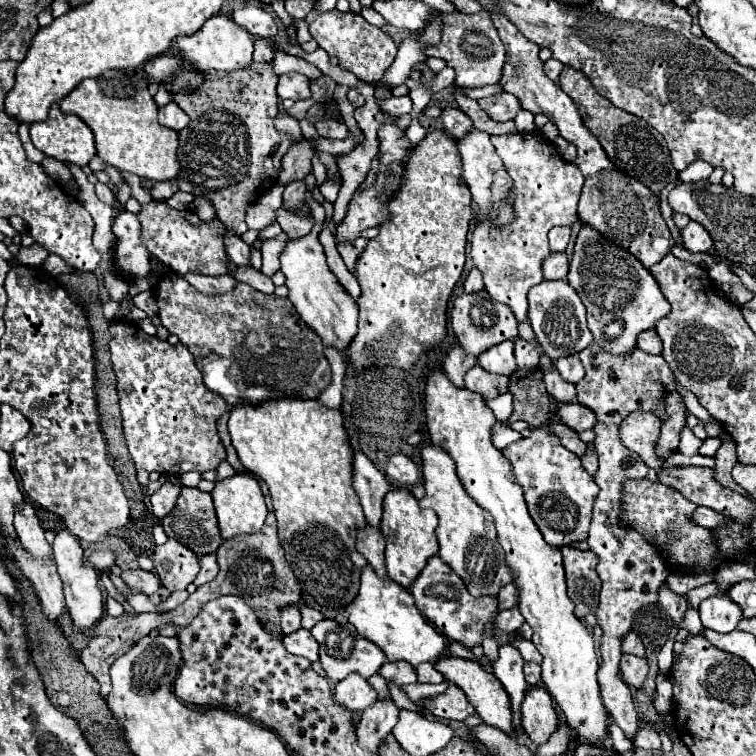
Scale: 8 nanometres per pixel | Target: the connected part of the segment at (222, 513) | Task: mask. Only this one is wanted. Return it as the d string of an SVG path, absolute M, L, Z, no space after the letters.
M233 475L231 479L215 483L215 489L211 491L217 519L219 519L219 529L221 537L229 539L235 535L245 535L245 533L255 533L263 527L265 517L267 517L267 507L263 501L261 487L255 477L251 475Z

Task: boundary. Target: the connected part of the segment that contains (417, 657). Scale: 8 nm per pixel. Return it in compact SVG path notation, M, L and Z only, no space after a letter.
M371 565L361 569L361 587L357 597L345 607L349 623L357 633L373 641L387 657L387 661L409 661L413 667L419 663L435 661L447 651L445 637L435 631L435 627L419 613L415 601L407 589L397 585L393 579L381 579Z

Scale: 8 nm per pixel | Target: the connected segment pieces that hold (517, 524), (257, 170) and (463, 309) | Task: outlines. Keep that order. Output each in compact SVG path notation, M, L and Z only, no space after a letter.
M435 369L435 371L429 373L427 383L425 383L425 415L427 415L427 427L429 427L431 441L437 443L437 445L441 443L441 447L451 455L451 459L457 465L457 475L459 475L465 491L471 493L471 497L483 509L487 509L495 519L497 539L499 539L501 547L505 549L507 565L515 573L515 583L519 587L521 615L531 625L531 629L533 629L533 639L531 641L535 643L535 647L543 655L541 669L543 669L543 683L545 683L547 691L557 701L561 711L569 717L569 723L579 733L581 743L601 747L605 743L607 735L609 735L609 731L607 731L609 719L607 719L607 711L603 707L601 693L599 693L599 683L597 683L599 661L597 661L597 655L595 655L593 637L587 631L587 627L573 615L575 605L567 597L561 551L557 547L545 543L541 533L537 533L537 525L533 525L533 519L527 513L527 505L525 505L525 499L521 495L521 487L511 477L509 461L505 461L505 457L501 457L501 451L495 449L493 443L491 443L491 427L495 423L493 411L485 405L485 399L479 393L473 393L465 387L455 387L441 369Z
M261 63L247 65L229 73L209 71L205 73L205 81L197 91L183 91L173 97L173 101L189 115L189 125L179 135L177 159L181 165L181 173L177 177L177 185L181 191L209 199L217 209L219 221L229 225L237 235L243 235L247 231L245 209L255 203L263 191L275 185L277 173L281 171L281 157L291 147L291 139L277 133L277 129L273 127L273 117L279 113L279 99L275 89L277 75L273 73L271 63Z
M483 289L477 293L461 293L459 297L453 299L453 309L451 309L451 327L461 343L461 347L469 355L479 355L485 349L505 341L505 339L515 339L519 337L517 333L517 319L513 317L513 311L499 301L493 301L489 293Z

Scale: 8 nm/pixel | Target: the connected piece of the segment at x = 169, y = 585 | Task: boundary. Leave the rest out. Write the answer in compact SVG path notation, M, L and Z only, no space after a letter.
M173 539L155 549L153 563L161 585L169 591L187 589L187 585L193 583L199 573L199 561L195 553Z

